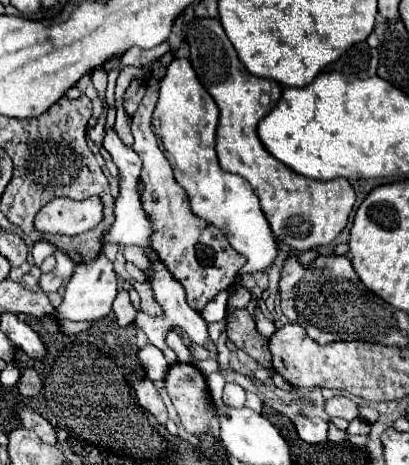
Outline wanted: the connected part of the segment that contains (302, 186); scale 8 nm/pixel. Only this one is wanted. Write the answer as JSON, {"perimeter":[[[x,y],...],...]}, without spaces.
{"perimeter":[[[194,18],[186,28],[184,40],[190,46],[190,64],[196,70],[198,80],[220,108],[216,152],[222,170],[234,172],[250,182],[278,242],[284,242],[292,250],[312,250],[330,244],[348,224],[348,216],[356,200],[354,188],[346,178],[326,182],[304,178],[290,172],[288,166],[266,152],[258,140],[256,124],[272,110],[272,106],[278,104],[282,94],[280,84],[252,76],[244,68],[218,18]]]}

